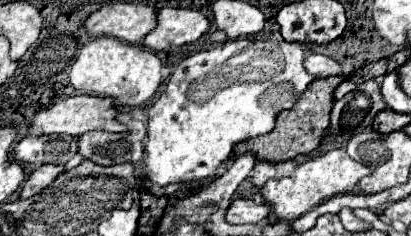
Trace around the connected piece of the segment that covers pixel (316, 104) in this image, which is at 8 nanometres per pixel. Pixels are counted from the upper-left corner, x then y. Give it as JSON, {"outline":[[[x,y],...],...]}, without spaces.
{"outline":[[[334,76],[334,78],[322,78],[322,80],[314,80],[304,94],[298,98],[298,102],[294,104],[292,110],[284,110],[278,114],[276,120],[276,128],[264,136],[258,136],[256,140],[248,140],[244,144],[236,146],[236,152],[248,152],[252,150],[258,160],[268,160],[268,162],[284,162],[284,160],[292,160],[298,154],[310,154],[314,148],[318,148],[328,124],[330,124],[330,110],[334,104],[334,90],[336,86],[344,80],[346,76]]]}

